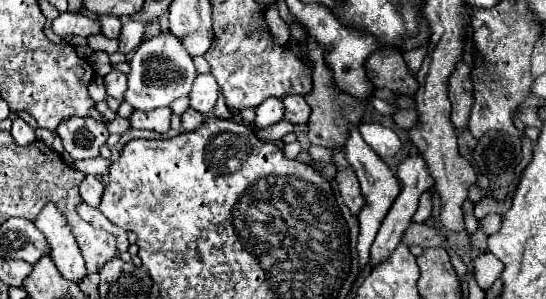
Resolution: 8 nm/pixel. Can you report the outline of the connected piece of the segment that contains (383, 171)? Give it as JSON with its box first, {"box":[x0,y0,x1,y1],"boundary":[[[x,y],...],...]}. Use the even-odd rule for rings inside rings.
{"box":[346,127,400,273],"boundary":[[[358,127],[352,129],[348,141],[346,141],[346,159],[348,163],[352,165],[358,181],[360,181],[360,191],[366,199],[366,207],[360,211],[358,215],[358,221],[360,221],[360,235],[358,235],[358,245],[356,245],[356,251],[358,251],[358,263],[360,263],[360,273],[364,271],[364,267],[368,265],[368,257],[370,257],[370,245],[378,233],[378,227],[382,223],[382,219],[386,217],[388,209],[392,207],[394,199],[398,197],[400,193],[400,183],[398,179],[392,175],[390,167],[366,145],[366,141],[362,141],[362,135],[358,131]]]}

